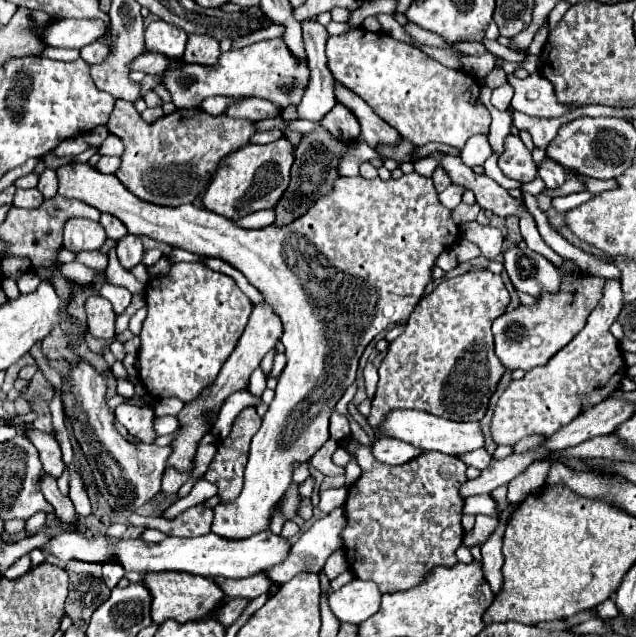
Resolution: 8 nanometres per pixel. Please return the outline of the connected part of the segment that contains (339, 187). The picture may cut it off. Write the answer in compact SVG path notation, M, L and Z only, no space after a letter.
M88 163L64 165L56 169L56 173L58 194L80 199L102 213L118 217L126 225L128 233L150 237L194 255L226 261L262 293L266 303L272 305L282 319L284 335L280 341L286 347L288 363L278 377L276 395L268 405L262 427L252 437L242 493L236 499L222 501L218 507L214 507L212 523L212 533L224 539L248 539L260 531L268 531L272 509L292 483L294 463L310 461L312 455L328 441L328 419L346 387L354 383L358 359L366 345L380 331L396 325L402 319L408 319L426 285L432 281L432 267L436 265L438 255L460 239L460 227L454 223L450 209L438 201L432 179L418 173L388 181L382 181L380 177L338 177L332 185L332 191L318 197L318 201L292 223L270 225L264 229L242 229L234 221L194 205L182 205L174 209L136 199L136 195L122 187L116 175L102 175Z

